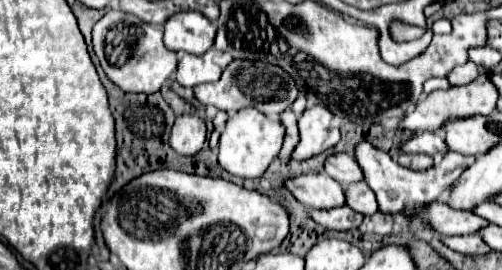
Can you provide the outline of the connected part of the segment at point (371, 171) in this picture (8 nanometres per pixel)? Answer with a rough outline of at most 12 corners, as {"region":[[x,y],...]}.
{"region":[[368,141],[354,157],[378,211],[418,211],[440,199],[474,157],[450,151],[412,171]]}

